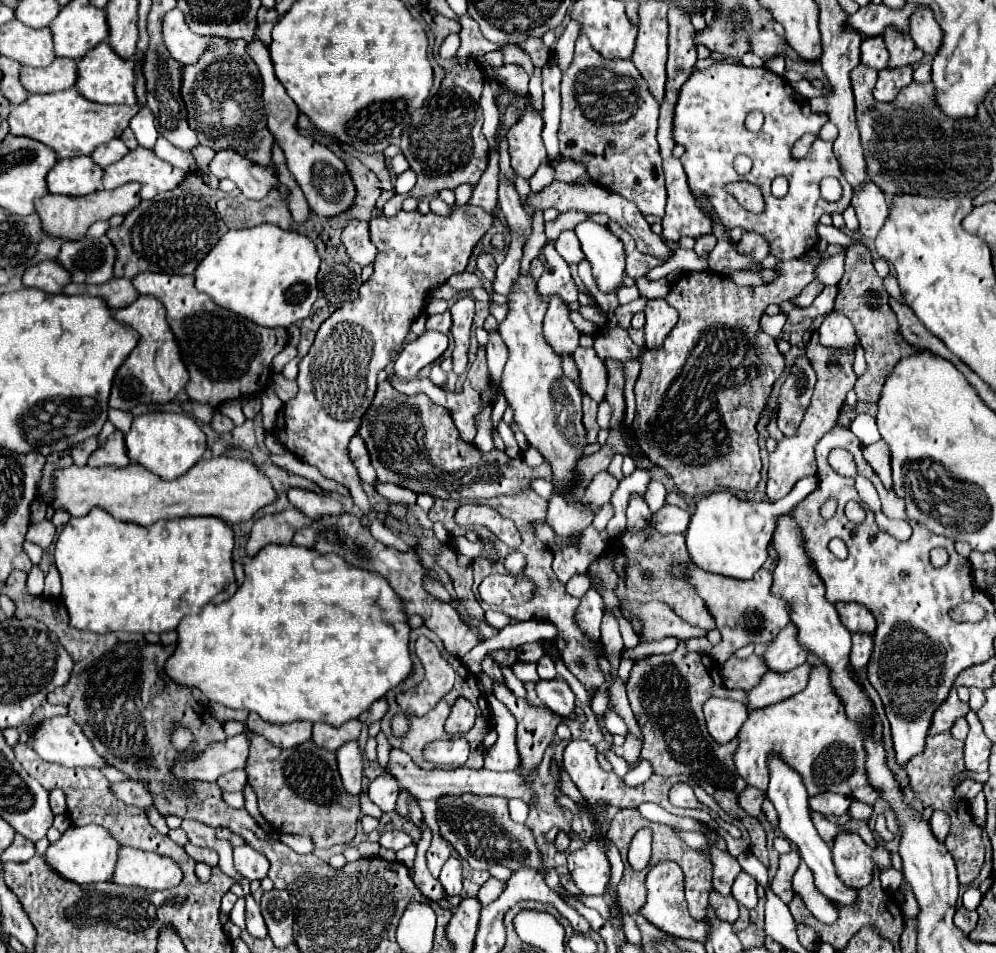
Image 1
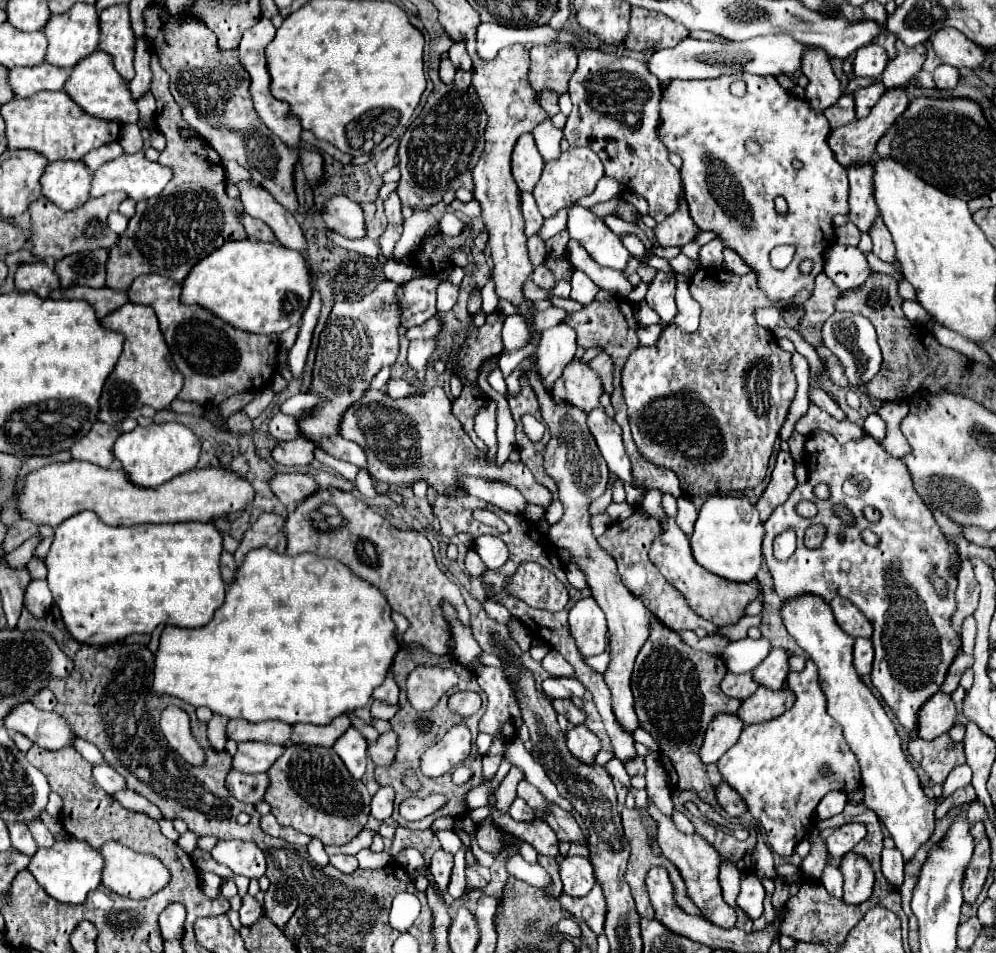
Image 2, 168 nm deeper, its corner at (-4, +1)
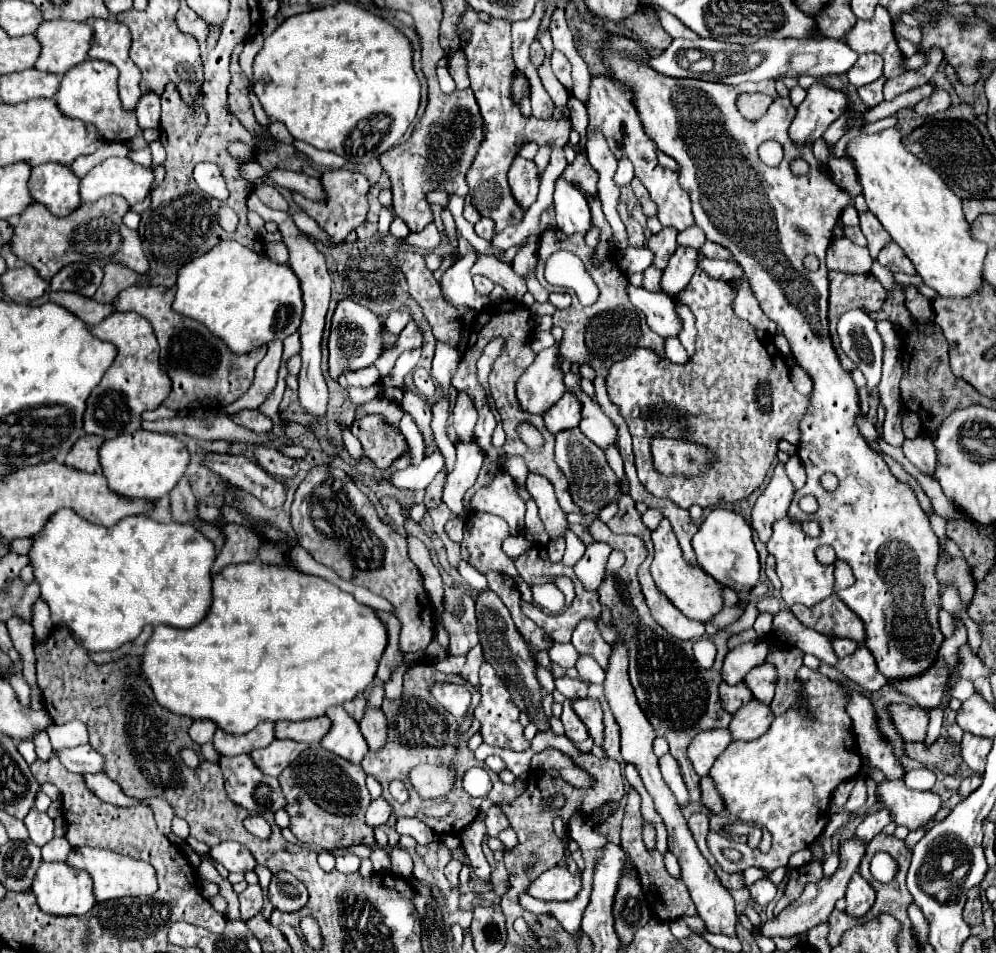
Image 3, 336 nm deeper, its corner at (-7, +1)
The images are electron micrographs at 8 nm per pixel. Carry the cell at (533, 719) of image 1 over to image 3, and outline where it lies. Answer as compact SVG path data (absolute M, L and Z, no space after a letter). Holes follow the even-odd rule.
M583 698L583 700L573 702L573 710L581 718L581 722L587 726L589 736L595 740L595 744L601 746L601 740L603 740L603 710L601 710L601 704L597 700Z

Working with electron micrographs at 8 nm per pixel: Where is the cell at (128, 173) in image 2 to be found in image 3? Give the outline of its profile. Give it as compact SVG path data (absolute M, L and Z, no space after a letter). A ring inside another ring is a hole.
M107 158L81 180L81 198L93 202L105 194L119 194L133 206L145 200L153 180L153 170L137 166L131 158Z

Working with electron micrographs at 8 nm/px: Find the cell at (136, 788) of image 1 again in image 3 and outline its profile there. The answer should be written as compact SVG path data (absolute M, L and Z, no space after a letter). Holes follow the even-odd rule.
M83 744L77 748L57 750L63 766L71 772L79 774L103 774L105 772L105 756L99 754L91 744Z

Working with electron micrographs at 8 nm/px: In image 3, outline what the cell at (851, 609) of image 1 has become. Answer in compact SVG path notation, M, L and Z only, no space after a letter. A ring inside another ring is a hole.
M831 596L811 608L807 606L793 606L791 612L803 622L807 628L813 628L829 638L849 638L855 642L865 640L865 628L861 618L847 608L845 602Z

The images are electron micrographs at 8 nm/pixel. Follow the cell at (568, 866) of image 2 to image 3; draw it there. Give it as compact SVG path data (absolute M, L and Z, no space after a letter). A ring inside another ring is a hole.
M555 866L543 872L529 888L527 894L539 900L573 900L581 892L581 872L575 874L567 866Z

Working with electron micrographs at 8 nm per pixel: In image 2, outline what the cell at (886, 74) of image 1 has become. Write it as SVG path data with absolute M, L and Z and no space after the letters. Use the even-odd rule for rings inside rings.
M898 88L898 90L888 90L882 94L882 98L878 100L878 104L870 110L870 114L862 120L856 120L848 126L840 126L836 130L830 132L830 138L828 138L828 146L830 150L834 152L834 158L844 166L844 168L850 168L850 166L862 166L862 164L868 164L872 162L872 156L874 156L874 150L876 150L876 142L892 128L892 124L896 122L896 118L906 110L908 106L908 98L906 98L906 88Z

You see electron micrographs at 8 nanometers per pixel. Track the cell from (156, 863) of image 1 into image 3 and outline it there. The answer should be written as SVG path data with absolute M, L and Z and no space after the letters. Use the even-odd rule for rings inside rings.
M73 848L67 862L75 868L87 870L95 882L95 898L97 902L123 898L123 896L147 896L151 898L157 892L157 874L155 868L143 860L135 860L113 850L103 848Z

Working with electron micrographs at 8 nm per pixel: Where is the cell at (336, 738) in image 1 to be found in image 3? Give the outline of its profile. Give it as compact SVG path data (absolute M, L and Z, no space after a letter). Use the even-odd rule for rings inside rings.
M327 716L301 720L301 722L287 722L287 720L275 722L277 738L289 738L305 744L319 744L323 736L329 732L329 728L331 728L331 720Z

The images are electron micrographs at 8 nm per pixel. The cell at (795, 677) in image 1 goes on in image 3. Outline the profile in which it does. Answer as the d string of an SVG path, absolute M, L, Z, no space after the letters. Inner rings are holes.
M753 698L749 704L741 706L735 712L729 724L731 736L733 740L755 740L769 730L773 718L775 714L771 712L771 708Z

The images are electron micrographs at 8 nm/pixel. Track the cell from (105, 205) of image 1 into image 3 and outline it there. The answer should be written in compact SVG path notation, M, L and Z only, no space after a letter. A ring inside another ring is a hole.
M103 196L95 202L83 202L75 212L69 216L57 218L53 216L47 206L33 202L25 208L19 224L15 226L13 234L13 252L19 260L31 264L39 276L51 280L63 266L81 260L95 260L101 266L107 262L119 262L129 266L131 270L143 274L147 272L147 258L141 250L141 240L135 230L123 226L121 218L129 210L129 204L121 196Z

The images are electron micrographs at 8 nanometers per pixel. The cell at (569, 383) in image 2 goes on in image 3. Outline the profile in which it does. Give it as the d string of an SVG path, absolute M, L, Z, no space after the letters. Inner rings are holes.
M565 392L563 398L559 402L555 402L555 406L551 406L543 418L545 418L545 426L549 432L557 434L559 430L567 430L567 428L575 428L579 426L581 420L581 402L575 394Z

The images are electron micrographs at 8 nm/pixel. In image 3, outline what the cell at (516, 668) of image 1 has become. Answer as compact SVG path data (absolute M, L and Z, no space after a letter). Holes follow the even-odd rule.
M553 642L553 646L549 648L549 658L553 664L559 664L563 668L571 668L577 664L579 660L579 654L577 650L573 648L573 644L559 644L559 642Z

